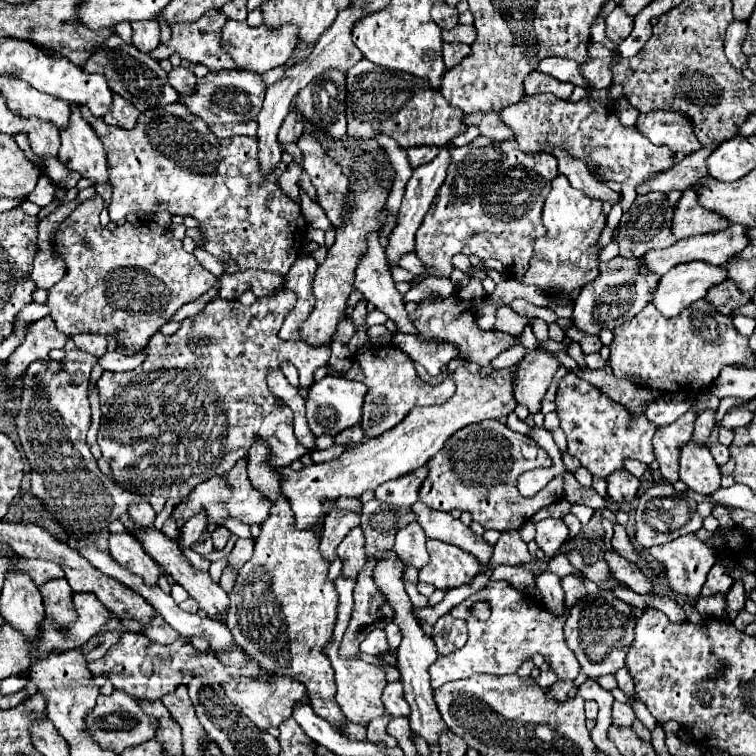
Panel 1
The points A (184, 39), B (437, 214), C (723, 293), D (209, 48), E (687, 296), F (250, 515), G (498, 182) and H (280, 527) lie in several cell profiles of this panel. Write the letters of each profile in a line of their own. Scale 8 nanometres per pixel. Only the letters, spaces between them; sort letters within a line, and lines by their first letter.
A D
B G
C
E
F
H

